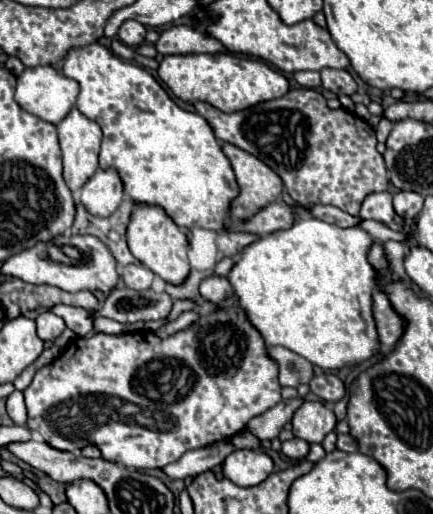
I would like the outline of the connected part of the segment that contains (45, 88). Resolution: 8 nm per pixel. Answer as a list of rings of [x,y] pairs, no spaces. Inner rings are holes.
[[[52,66],[26,68],[17,78],[16,102],[18,106],[50,124],[58,124],[74,108],[76,96],[78,96],[78,82],[56,72]]]

